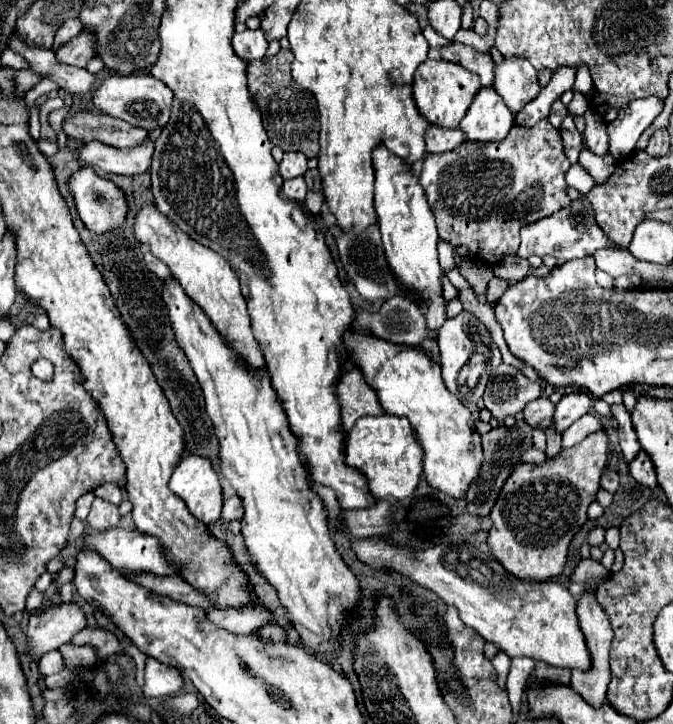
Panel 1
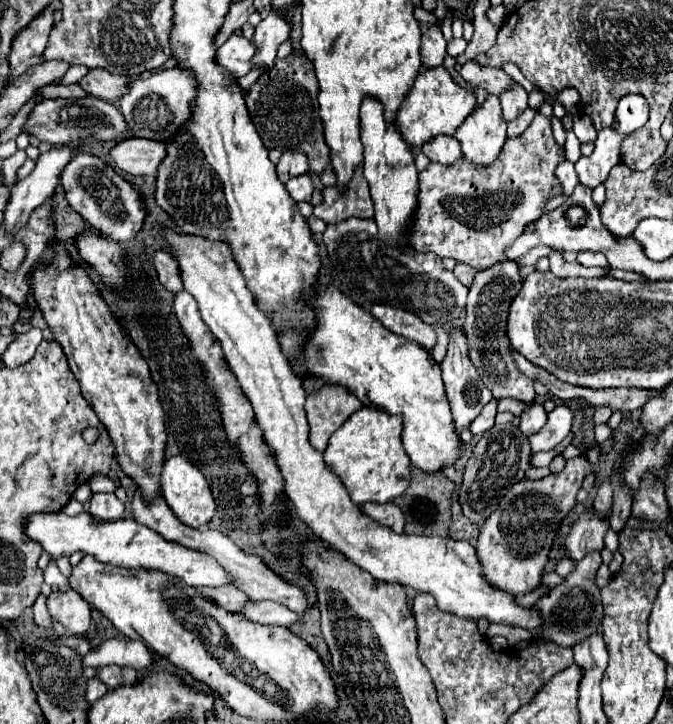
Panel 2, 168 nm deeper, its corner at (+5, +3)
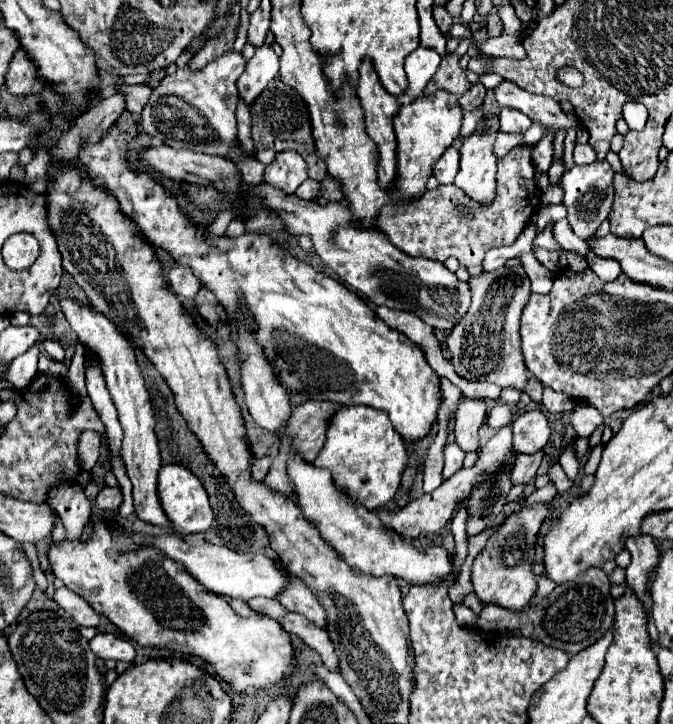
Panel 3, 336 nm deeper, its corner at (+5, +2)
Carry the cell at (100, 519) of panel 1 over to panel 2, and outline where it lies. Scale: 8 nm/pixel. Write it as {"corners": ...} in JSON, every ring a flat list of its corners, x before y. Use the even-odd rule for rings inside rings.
{"corners":[[93,493,89,501,89,513,99,521,113,521,123,515,125,507,113,493]]}

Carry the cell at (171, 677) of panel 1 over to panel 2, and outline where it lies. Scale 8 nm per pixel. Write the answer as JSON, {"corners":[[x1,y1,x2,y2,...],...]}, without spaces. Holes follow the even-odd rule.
{"corners":[[107,639,99,649,89,651,87,657,83,657,83,665,89,667,101,667,101,665,131,665,137,671,151,667,153,653,149,647,137,641,125,641,125,639]]}

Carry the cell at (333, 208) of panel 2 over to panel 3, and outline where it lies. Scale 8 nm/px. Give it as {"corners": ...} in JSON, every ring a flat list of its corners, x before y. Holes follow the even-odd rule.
{"corners":[[517,146,499,160,497,196,489,208,473,204,473,200,469,200,469,196,465,196,465,192,453,184,439,186,437,190,427,190,419,200,387,204,377,222,381,232,409,256,423,256,435,262,445,262,449,256,455,256,471,276,481,274,485,252,489,248,513,244,531,220,535,208,541,204,541,190,533,180,535,166,531,160,531,150,533,146]]}

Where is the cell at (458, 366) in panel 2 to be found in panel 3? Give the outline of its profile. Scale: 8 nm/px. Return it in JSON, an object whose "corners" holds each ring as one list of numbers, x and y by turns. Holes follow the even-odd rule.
{"corners":[[461,398,457,416,455,416,455,442,463,452,479,454,479,426,485,422,485,402,475,398]]}

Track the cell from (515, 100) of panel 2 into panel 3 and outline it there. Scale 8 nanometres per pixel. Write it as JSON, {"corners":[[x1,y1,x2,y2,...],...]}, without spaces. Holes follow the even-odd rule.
{"corners":[[501,108,501,114,499,114,499,128,501,132,511,132,511,134,523,134,527,128,531,126,531,120,513,110,513,108]]}

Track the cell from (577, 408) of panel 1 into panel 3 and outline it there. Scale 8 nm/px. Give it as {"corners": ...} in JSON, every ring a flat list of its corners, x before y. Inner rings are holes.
{"corners":[[543,452,529,454,529,456,527,454,519,454,517,456,517,464,513,468,513,474,511,474,511,484,513,486,519,486,519,484,527,486,535,478,541,460,543,460]]}

